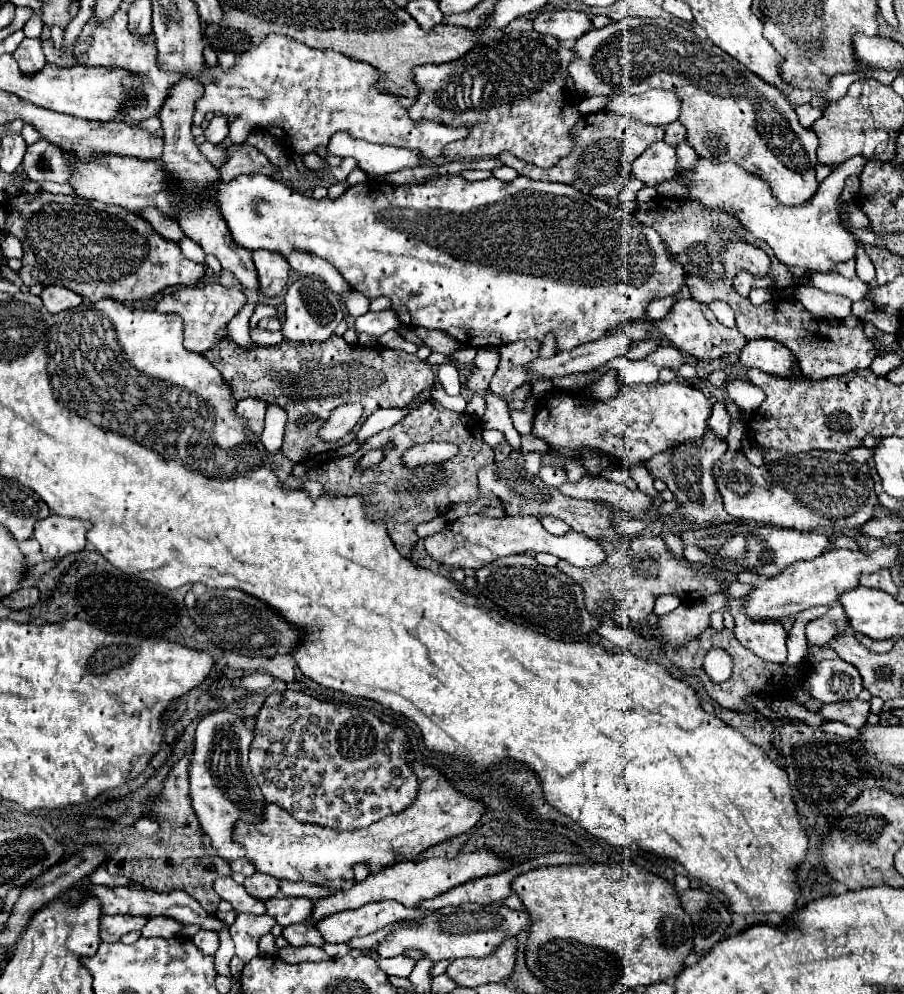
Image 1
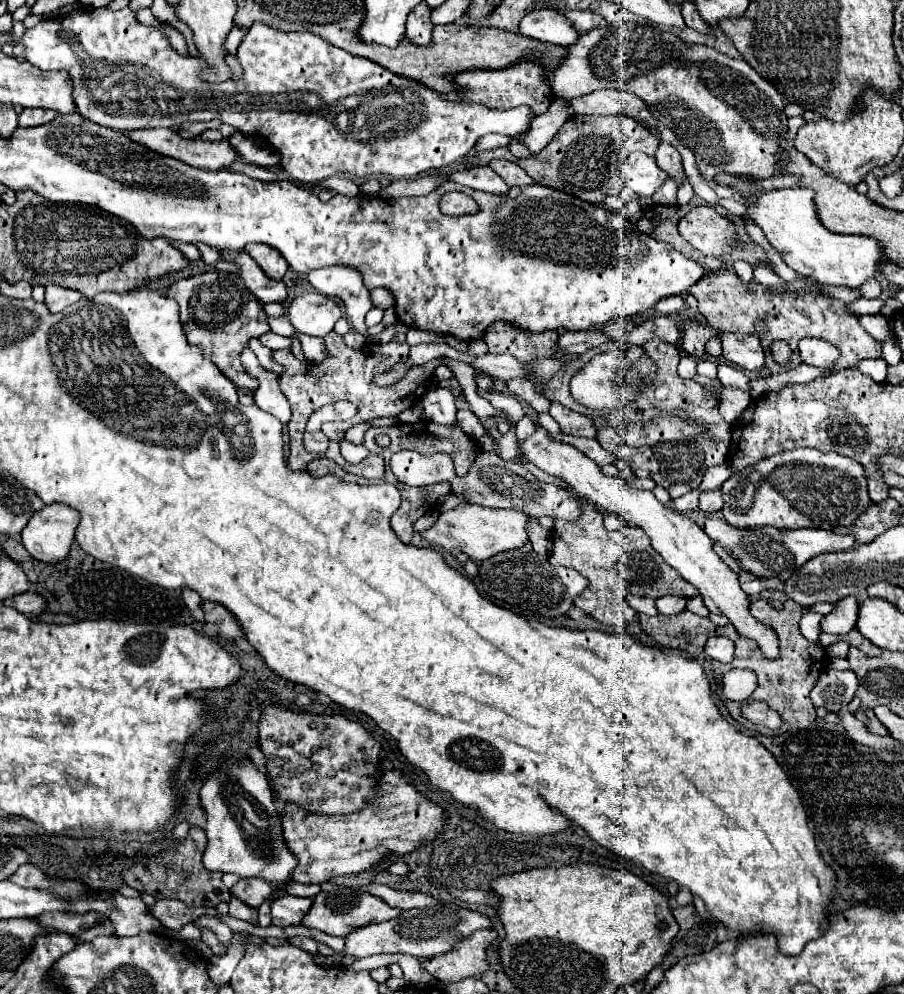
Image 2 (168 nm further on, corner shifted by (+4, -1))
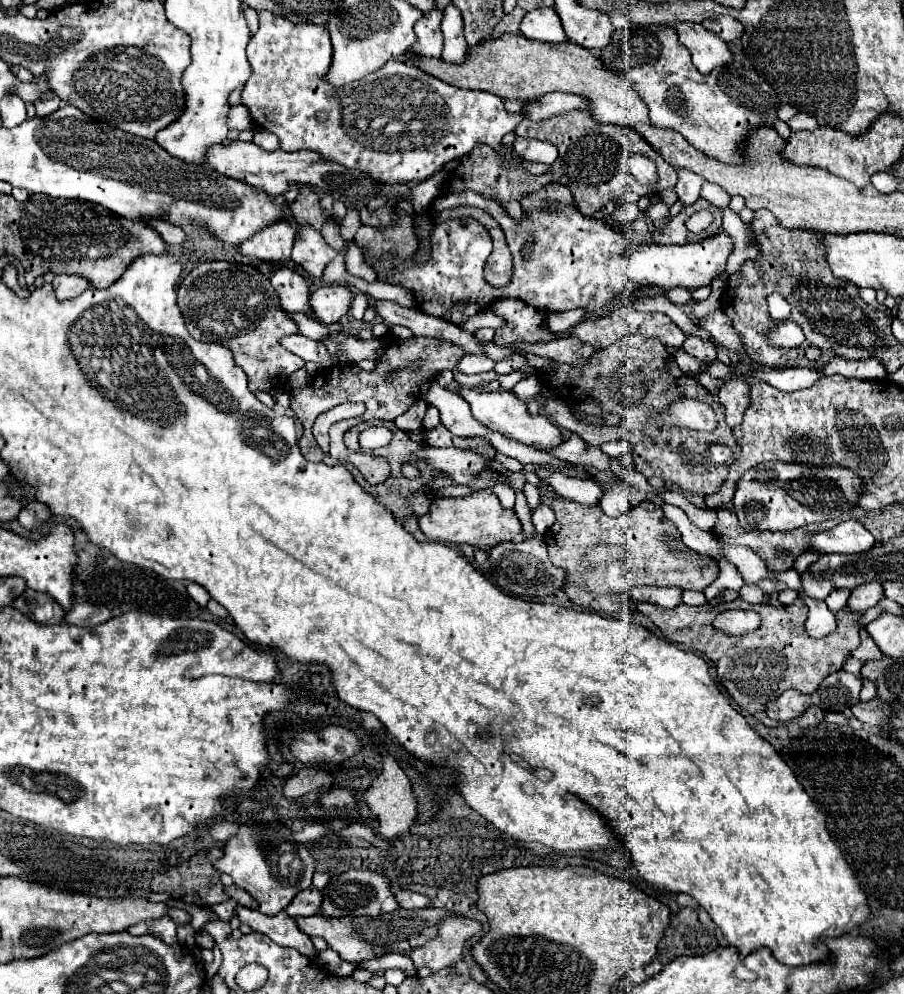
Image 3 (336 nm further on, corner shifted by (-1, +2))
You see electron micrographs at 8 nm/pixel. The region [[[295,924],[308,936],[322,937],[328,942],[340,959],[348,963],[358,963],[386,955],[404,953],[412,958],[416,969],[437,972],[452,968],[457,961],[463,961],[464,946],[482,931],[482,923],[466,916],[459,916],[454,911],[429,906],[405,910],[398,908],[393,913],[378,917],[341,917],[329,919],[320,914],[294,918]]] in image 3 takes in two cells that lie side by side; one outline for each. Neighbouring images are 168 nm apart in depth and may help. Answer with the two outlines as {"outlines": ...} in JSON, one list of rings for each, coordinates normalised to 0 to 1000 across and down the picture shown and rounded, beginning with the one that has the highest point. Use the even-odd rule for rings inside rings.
{"outlines":[[[[475,911],[448,915],[440,913],[435,919],[427,919],[418,923],[377,923],[376,925],[364,925],[354,920],[340,923],[325,924],[326,930],[341,942],[356,943],[363,948],[376,965],[385,969],[396,969],[427,961],[428,959],[451,960],[455,955],[467,953],[468,950],[481,944],[486,939],[486,929],[498,922],[508,922],[502,916]]],[[[498,922],[486,929],[486,939],[481,944],[468,950],[467,953],[455,955],[451,962],[456,964],[460,975],[475,978],[483,978],[489,975],[500,974],[506,967],[512,967],[513,952],[525,941],[533,937],[533,929],[515,922]]]]}

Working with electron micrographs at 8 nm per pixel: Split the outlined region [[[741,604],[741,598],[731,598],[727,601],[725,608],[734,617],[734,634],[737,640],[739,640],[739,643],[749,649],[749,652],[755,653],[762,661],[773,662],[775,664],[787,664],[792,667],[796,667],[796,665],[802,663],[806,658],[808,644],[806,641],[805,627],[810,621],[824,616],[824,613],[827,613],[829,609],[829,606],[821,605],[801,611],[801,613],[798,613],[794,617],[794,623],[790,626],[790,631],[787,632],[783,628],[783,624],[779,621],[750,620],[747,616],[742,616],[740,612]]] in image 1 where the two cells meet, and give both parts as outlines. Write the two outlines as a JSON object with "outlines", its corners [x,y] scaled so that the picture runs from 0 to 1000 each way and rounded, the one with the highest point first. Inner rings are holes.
{"outlines":[[[[809,602],[802,612],[812,621],[812,638],[817,647],[843,665],[869,668],[872,636],[866,628],[862,625],[830,624],[826,620],[821,620],[820,608],[820,602]]],[[[913,609],[897,611],[890,613],[890,615],[886,615],[886,617],[883,617],[883,619],[878,621],[878,627],[874,630],[869,646],[872,651],[869,668],[872,670],[881,671],[881,669],[889,665],[894,654],[890,631],[896,625],[912,620],[912,617],[915,617],[916,613],[917,610]]]]}

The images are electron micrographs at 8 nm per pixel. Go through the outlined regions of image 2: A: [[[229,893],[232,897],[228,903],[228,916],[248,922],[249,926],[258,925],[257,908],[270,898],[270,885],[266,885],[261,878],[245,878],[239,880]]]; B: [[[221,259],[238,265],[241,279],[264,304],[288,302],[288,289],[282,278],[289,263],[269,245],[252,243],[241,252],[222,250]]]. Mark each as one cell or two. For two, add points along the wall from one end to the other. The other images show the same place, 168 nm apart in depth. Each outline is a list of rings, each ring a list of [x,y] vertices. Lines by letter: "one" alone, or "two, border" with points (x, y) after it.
A: two, border (232, 897), (236, 897), (256, 909)
B: two, border (242, 251), (272, 279), (281, 280)

